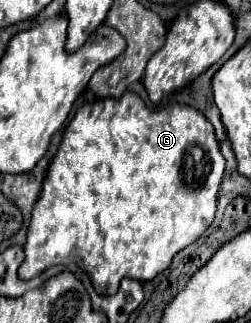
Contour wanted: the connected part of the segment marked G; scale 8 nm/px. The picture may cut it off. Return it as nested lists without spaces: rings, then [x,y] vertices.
[[[125,92],[121,98],[105,98],[105,100],[97,100],[93,104],[83,104],[77,108],[75,116],[71,118],[71,122],[65,126],[63,138],[61,138],[61,146],[59,152],[55,154],[49,172],[45,176],[43,182],[43,190],[39,194],[39,200],[33,208],[33,218],[29,224],[29,232],[27,232],[27,242],[25,242],[25,260],[19,268],[19,278],[21,280],[31,280],[35,276],[39,276],[43,270],[57,266],[57,264],[77,264],[81,270],[85,270],[97,290],[97,294],[115,294],[119,288],[121,278],[133,278],[139,282],[149,282],[153,280],[159,272],[163,272],[171,258],[183,250],[185,246],[189,246],[193,240],[197,240],[213,222],[215,216],[215,206],[217,206],[217,192],[221,186],[221,178],[223,178],[223,170],[225,170],[225,158],[221,158],[221,148],[219,142],[215,138],[215,130],[211,126],[211,122],[195,108],[191,106],[181,106],[181,104],[173,104],[161,110],[151,110],[147,108],[147,104],[133,92]]]

